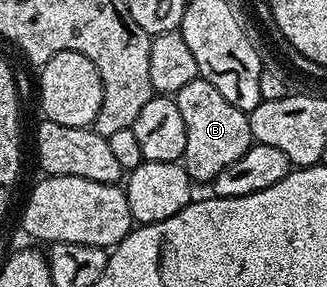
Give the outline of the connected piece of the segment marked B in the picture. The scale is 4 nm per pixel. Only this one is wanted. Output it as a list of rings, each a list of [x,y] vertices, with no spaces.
[[[201,78],[188,82],[184,90],[176,93],[176,99],[186,131],[186,145],[181,163],[191,181],[213,182],[220,170],[232,166],[232,162],[236,162],[240,154],[249,150],[252,143],[249,115],[232,106],[232,102],[228,102],[228,98],[224,98],[224,94],[220,94],[220,90],[212,86],[212,82]]]

